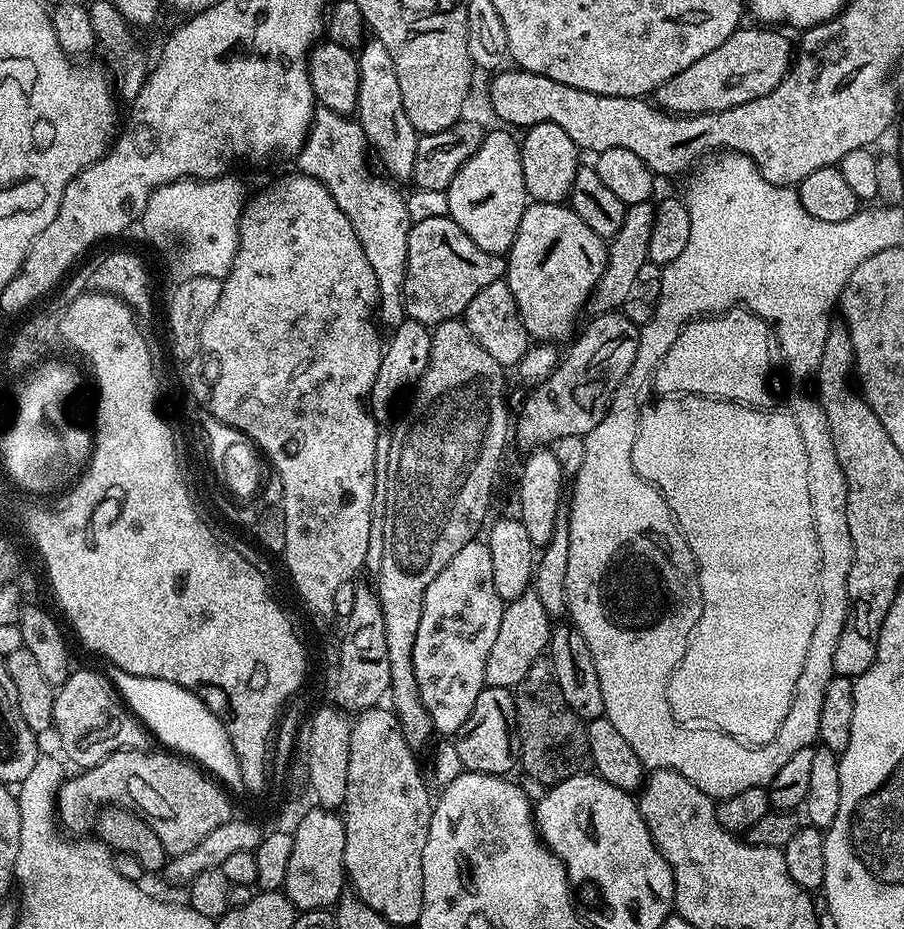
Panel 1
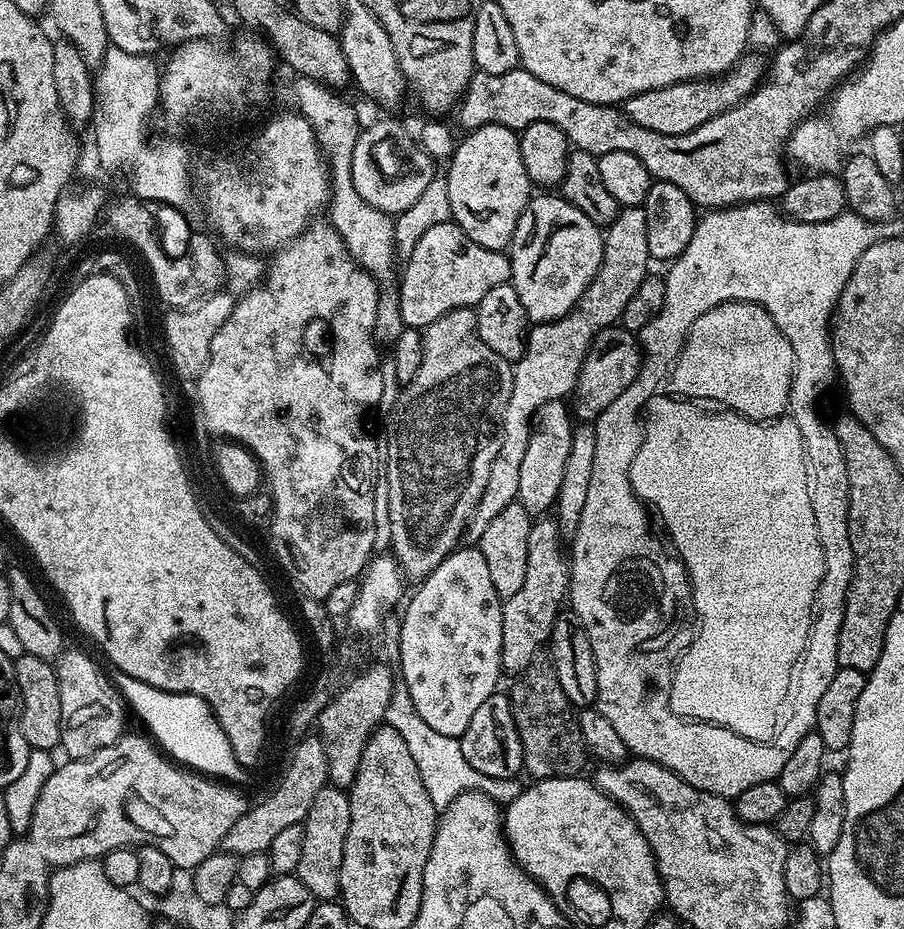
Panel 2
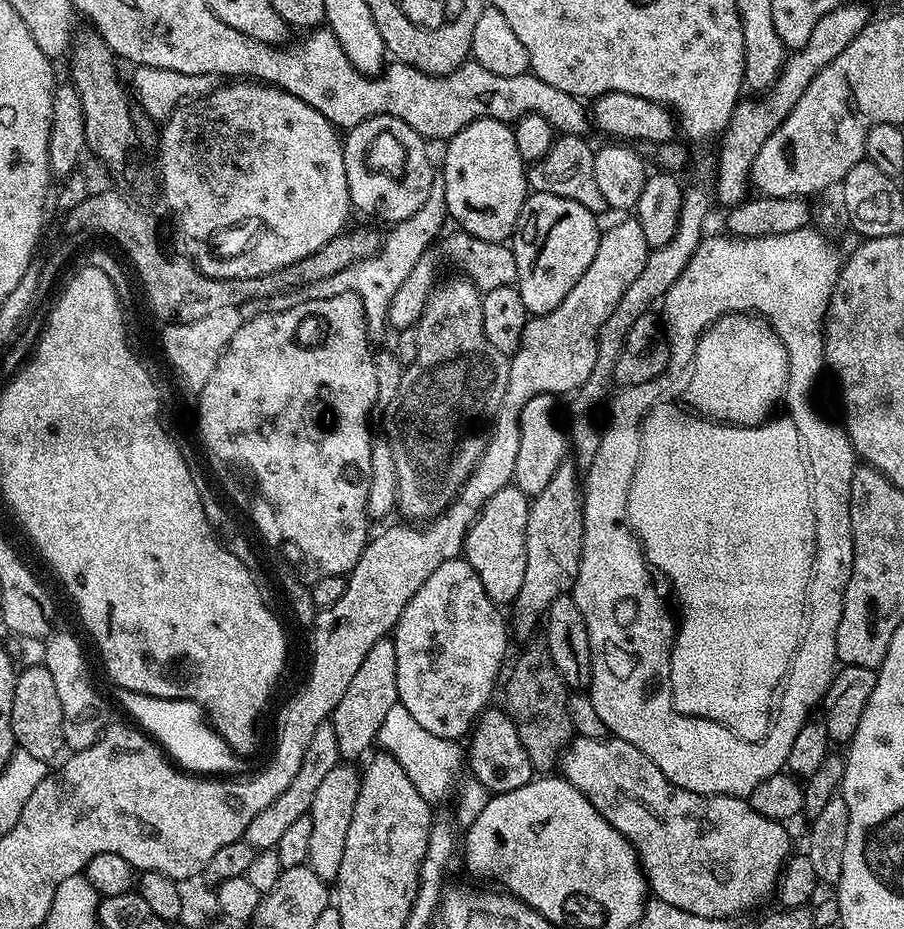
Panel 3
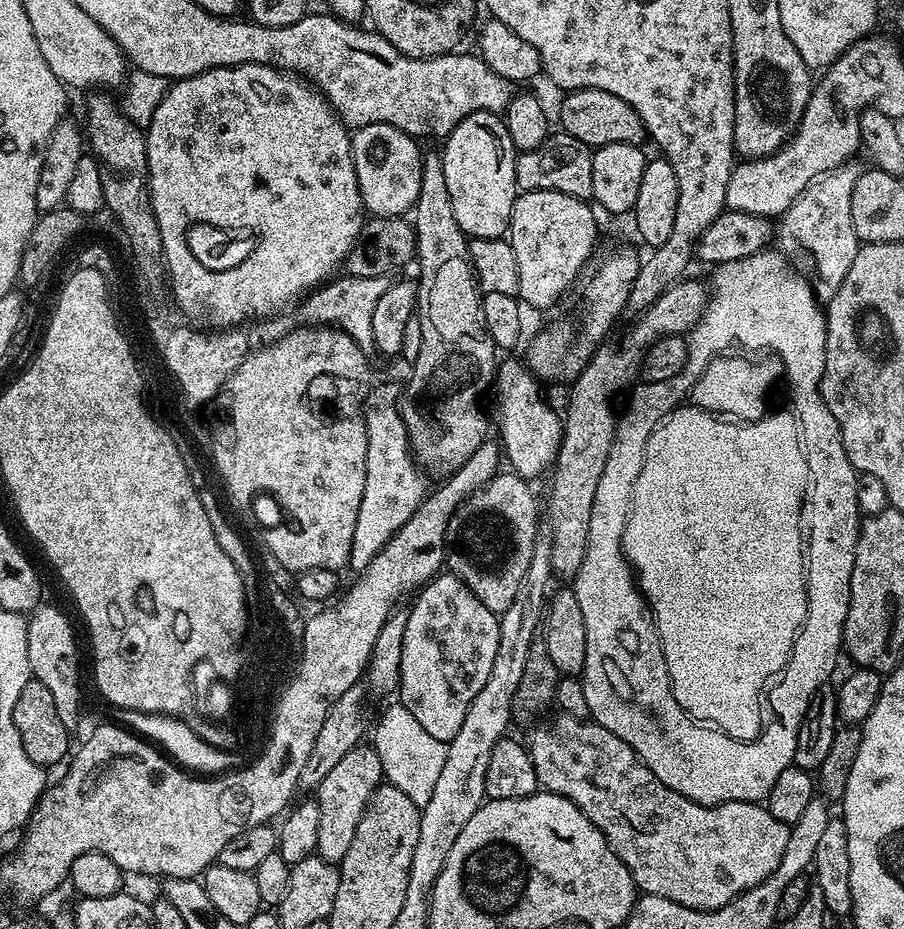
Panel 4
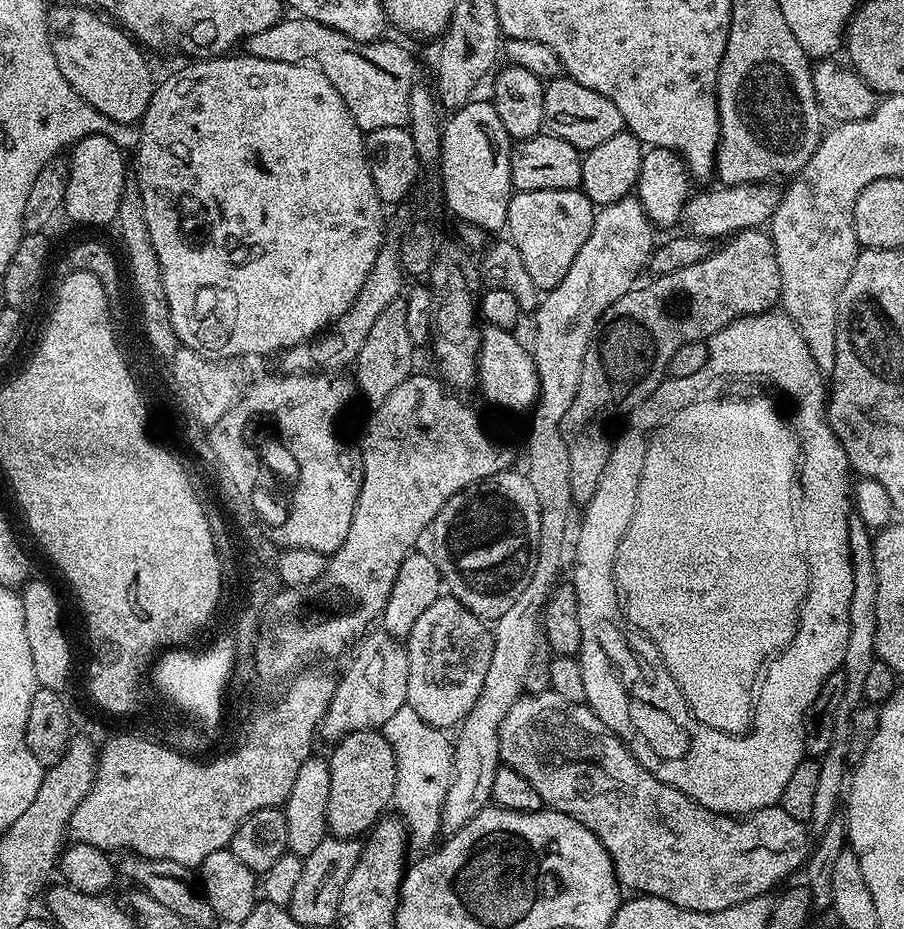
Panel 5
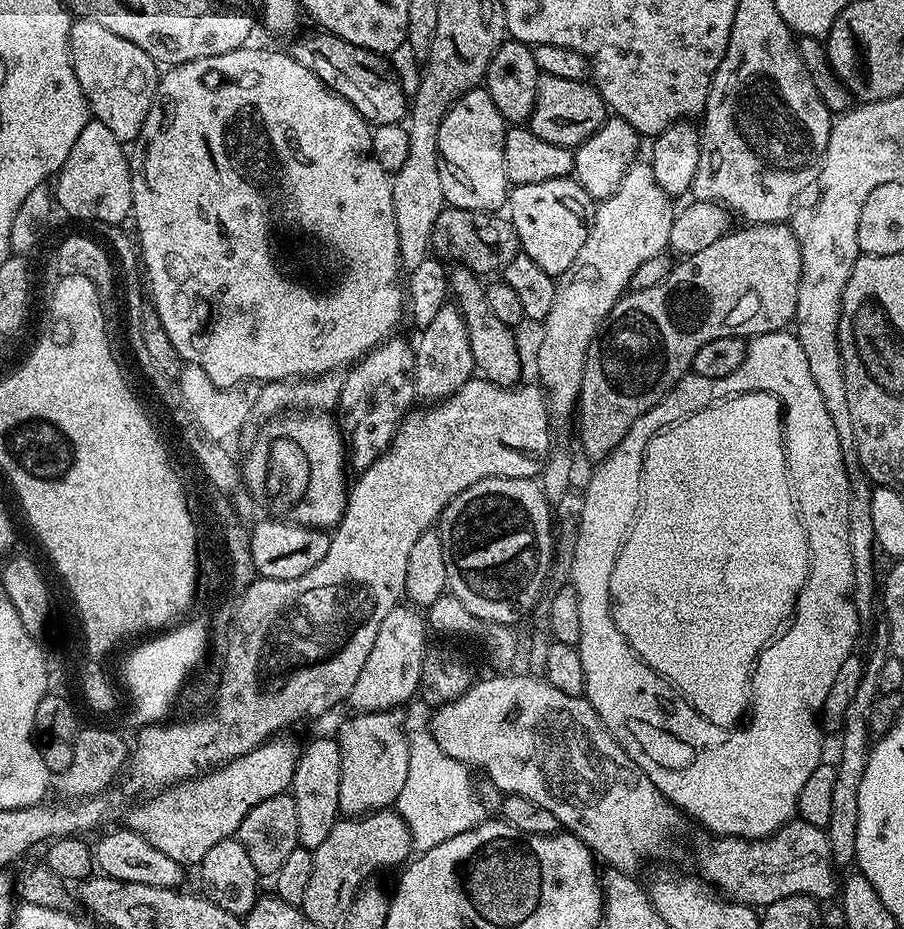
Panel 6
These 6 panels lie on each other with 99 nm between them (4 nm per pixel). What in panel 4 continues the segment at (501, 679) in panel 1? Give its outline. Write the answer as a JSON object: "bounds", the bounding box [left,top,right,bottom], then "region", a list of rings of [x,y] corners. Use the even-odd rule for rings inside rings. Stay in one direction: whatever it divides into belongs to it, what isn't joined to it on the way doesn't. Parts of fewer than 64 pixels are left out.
{"bounds":[546,278,706,577],"region":[[[681,278],[671,284],[648,308],[635,317],[636,321],[620,336],[617,344],[605,342],[592,353],[588,365],[571,381],[568,409],[563,409],[564,433],[556,463],[551,471],[552,489],[548,492],[548,525],[546,531],[552,540],[550,562],[557,577],[575,577],[586,554],[590,534],[590,510],[594,510],[594,493],[598,478],[606,467],[606,454],[610,454],[612,435],[616,432],[612,399],[637,383],[642,372],[644,353],[664,336],[686,334],[700,321],[706,303],[706,288],[696,280]]]}

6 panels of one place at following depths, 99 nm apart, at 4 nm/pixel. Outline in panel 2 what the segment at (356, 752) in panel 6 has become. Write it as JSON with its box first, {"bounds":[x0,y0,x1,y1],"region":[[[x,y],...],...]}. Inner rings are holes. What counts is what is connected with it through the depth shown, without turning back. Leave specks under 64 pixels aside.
{"bounds":[294,786,350,902],"region":[[[331,786],[318,790],[314,803],[310,805],[310,814],[306,814],[303,822],[302,859],[299,860],[294,875],[300,879],[302,886],[314,894],[317,901],[332,902],[340,895],[340,871],[342,870],[342,850],[346,846],[346,830],[350,830],[350,802],[345,789]]]}

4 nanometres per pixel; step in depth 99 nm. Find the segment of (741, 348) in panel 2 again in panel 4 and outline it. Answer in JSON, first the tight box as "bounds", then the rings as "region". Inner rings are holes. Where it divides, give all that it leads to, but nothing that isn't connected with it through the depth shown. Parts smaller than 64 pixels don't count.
{"bounds":[690,354,782,422],"region":[[[721,354],[706,366],[706,370],[698,378],[698,382],[692,388],[690,400],[697,408],[713,414],[719,414],[724,418],[731,418],[736,422],[751,422],[764,419],[768,408],[768,395],[776,384],[776,379],[782,376],[782,365],[775,355],[768,354],[763,358],[749,358],[747,355],[740,356],[735,360],[732,354]]]}

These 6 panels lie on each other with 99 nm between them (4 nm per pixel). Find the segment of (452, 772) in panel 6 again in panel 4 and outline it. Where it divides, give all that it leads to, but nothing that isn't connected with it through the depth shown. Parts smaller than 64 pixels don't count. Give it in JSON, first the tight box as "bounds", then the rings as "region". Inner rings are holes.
{"bounds":[370,702,447,810],"region":[[[393,702],[381,714],[376,729],[373,732],[371,729],[370,744],[382,762],[384,780],[402,790],[402,794],[406,794],[406,798],[410,798],[410,802],[414,802],[421,810],[424,809],[426,802],[430,802],[430,794],[434,794],[434,782],[438,782],[438,773],[446,762],[447,743],[426,734],[426,730],[422,730],[422,725],[414,719],[410,710],[406,710],[404,704]]]}

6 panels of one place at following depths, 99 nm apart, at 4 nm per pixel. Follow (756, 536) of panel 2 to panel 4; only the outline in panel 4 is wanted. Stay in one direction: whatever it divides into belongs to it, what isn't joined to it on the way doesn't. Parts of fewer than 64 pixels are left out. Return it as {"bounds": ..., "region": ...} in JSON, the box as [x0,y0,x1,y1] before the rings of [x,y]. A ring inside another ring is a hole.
{"bounds":[622,406,810,740],"region":[[[681,406],[667,413],[646,442],[646,458],[642,462],[642,474],[638,474],[638,482],[634,482],[632,505],[628,511],[622,541],[624,556],[632,566],[638,591],[643,596],[656,626],[670,674],[672,693],[678,706],[693,720],[707,722],[735,740],[754,740],[760,735],[760,704],[762,708],[764,683],[771,676],[772,679],[779,677],[784,667],[790,663],[792,647],[804,625],[808,605],[806,554],[802,537],[802,507],[810,487],[808,463],[800,442],[797,417],[788,410],[774,412],[765,415],[762,420],[751,422],[733,422],[695,406]]]}

